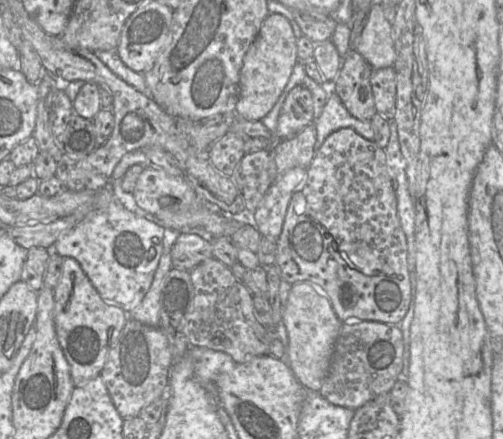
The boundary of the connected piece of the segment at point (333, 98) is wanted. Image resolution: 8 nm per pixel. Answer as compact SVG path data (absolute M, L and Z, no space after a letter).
M329 89L329 95L320 116L314 121L316 128L316 152L324 140L334 131L351 128L366 140L373 141L373 130L370 121L354 118L344 107L338 95Z

